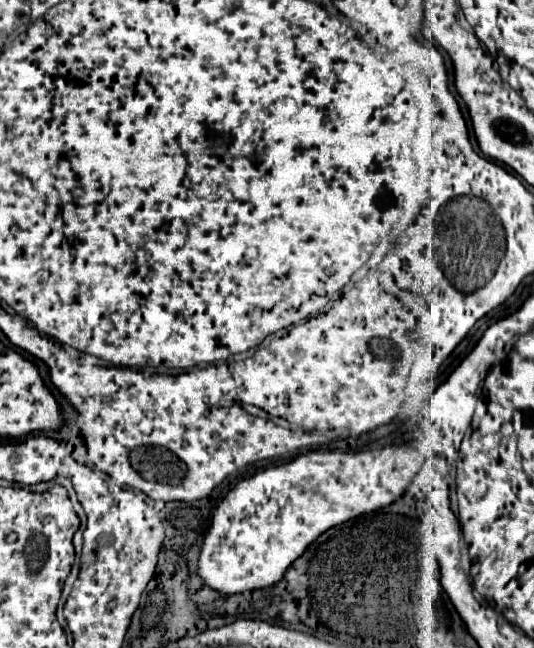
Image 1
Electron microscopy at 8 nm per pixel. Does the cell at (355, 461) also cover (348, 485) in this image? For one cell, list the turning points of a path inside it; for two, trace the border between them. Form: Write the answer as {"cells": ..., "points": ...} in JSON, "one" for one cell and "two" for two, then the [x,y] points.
{"cells":"one","points":[[347,472]]}

